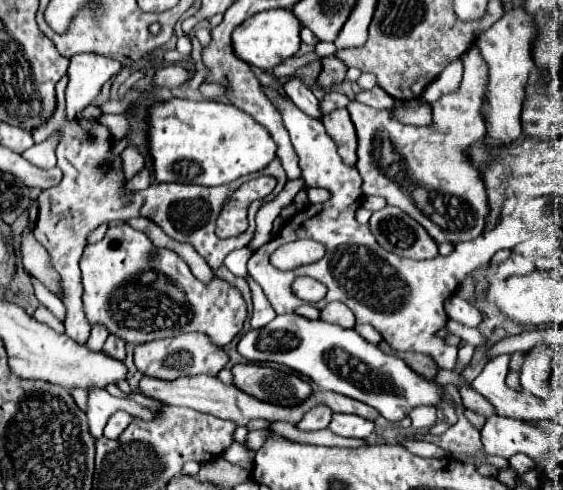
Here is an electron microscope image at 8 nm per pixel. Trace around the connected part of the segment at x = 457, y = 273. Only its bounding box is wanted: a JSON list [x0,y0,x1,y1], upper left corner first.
[248,86,534,372]

